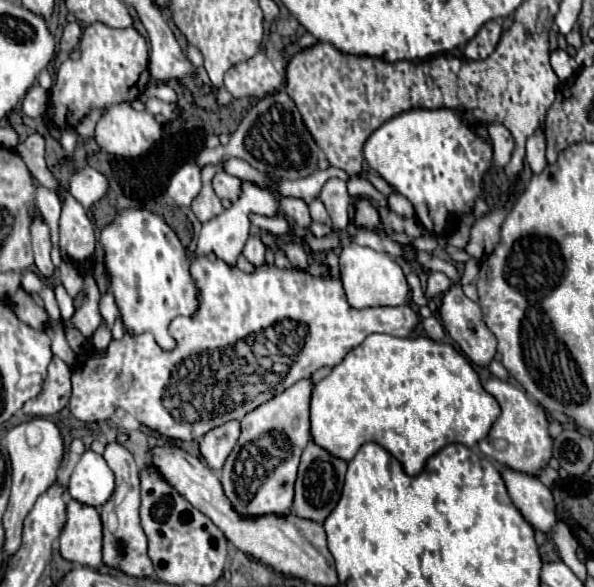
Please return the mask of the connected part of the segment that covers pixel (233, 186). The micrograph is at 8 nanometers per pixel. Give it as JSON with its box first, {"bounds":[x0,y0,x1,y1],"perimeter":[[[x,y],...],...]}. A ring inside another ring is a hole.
{"bounds":[212,172,240,202],"perimeter":[[[218,172],[212,180],[212,188],[218,198],[228,198],[230,202],[234,202],[240,192],[240,178],[230,176],[226,172]]]}

